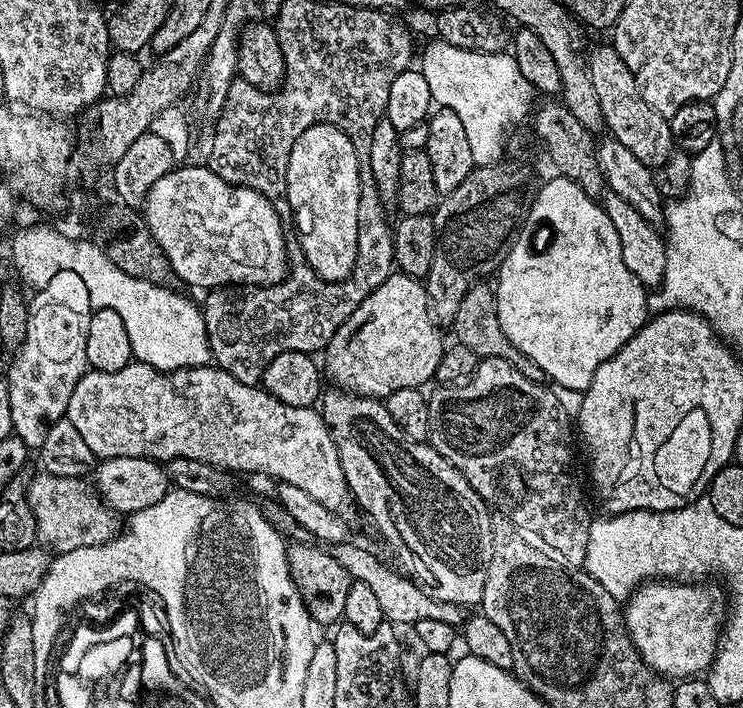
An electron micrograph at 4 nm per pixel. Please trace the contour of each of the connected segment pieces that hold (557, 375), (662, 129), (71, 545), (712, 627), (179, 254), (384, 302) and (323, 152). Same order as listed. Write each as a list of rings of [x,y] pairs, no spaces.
[[[569,180],[566,182],[562,210],[564,212],[548,212],[547,227],[553,236],[552,245],[545,252],[537,250],[534,255],[528,256],[532,248],[524,248],[524,244],[534,244],[538,228],[517,231],[510,245],[516,260],[504,260],[516,266],[516,270],[506,270],[516,274],[516,288],[508,288],[516,294],[496,296],[496,305],[498,322],[502,322],[506,338],[510,338],[518,350],[526,352],[530,359],[538,362],[545,377],[549,381],[553,380],[553,385],[561,384],[575,394],[582,394],[590,386],[598,366],[602,366],[602,362],[626,346],[632,335],[646,323],[642,304],[647,303],[648,292],[638,277],[626,270],[626,262],[622,262],[622,242],[618,242],[618,233],[614,231],[603,207]]]
[[[615,47],[596,48],[586,56],[590,82],[594,82],[594,94],[598,96],[598,106],[602,106],[602,118],[607,135],[613,140],[622,142],[638,162],[647,168],[658,169],[663,166],[674,151],[672,131],[668,125],[669,117],[658,114],[642,98],[636,85],[636,75],[622,62]]]
[[[43,470],[37,473],[33,480],[27,481],[26,495],[36,523],[36,539],[45,549],[59,554],[79,548],[93,548],[113,540],[121,531],[121,517],[104,503],[85,479],[55,476]]]
[[[645,582],[628,597],[622,615],[641,658],[658,675],[679,682],[711,669],[726,619],[726,592],[716,582]]]
[[[192,164],[189,168],[186,166],[173,167],[172,171],[166,173],[162,178],[158,178],[158,182],[154,182],[154,186],[150,186],[148,196],[142,205],[142,215],[144,223],[147,224],[150,234],[154,238],[154,242],[158,242],[158,246],[162,250],[162,254],[168,259],[168,267],[171,275],[176,276],[184,283],[189,284],[192,288],[202,288],[201,290],[223,289],[225,286],[235,285],[268,285],[276,284],[284,279],[289,273],[289,260],[287,252],[287,243],[284,241],[284,233],[286,225],[280,221],[281,213],[266,199],[262,194],[258,194],[258,190],[250,190],[249,188],[239,188],[237,184],[226,182],[222,178],[218,178],[218,174],[214,174],[212,169],[207,166]]]
[[[399,270],[393,271],[330,338],[328,347],[322,352],[323,375],[327,379],[329,376],[336,383],[333,385],[337,389],[353,392],[355,396],[387,398],[394,394],[394,390],[423,389],[424,383],[428,379],[431,381],[436,371],[442,367],[443,360],[440,359],[444,356],[444,340],[440,337],[439,330],[441,331],[428,307],[427,287],[415,276],[408,276]]]
[[[328,123],[308,127],[290,150],[285,201],[292,208],[307,263],[328,282],[346,280],[357,262],[360,161],[349,136]]]

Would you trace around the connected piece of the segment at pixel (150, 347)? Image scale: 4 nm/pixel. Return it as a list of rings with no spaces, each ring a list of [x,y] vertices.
[[[94,243],[86,248],[84,264],[68,264],[60,258],[55,271],[82,278],[86,290],[90,290],[93,309],[109,308],[122,316],[122,322],[126,322],[126,334],[130,334],[132,355],[139,363],[170,372],[178,368],[203,368],[212,360],[201,305],[179,296],[172,286],[152,284],[126,274],[126,270],[118,270],[118,266],[114,266]]]

